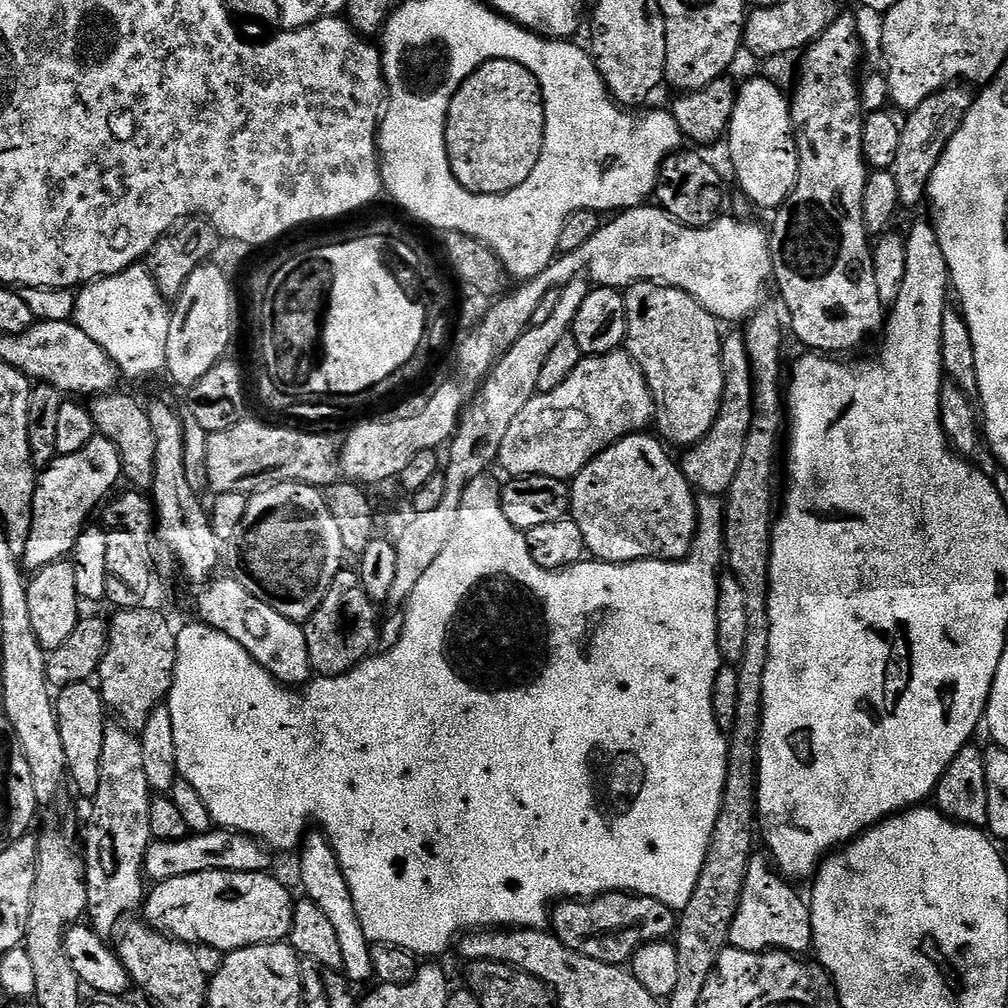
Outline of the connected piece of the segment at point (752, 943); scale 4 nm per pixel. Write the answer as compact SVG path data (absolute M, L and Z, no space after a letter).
M764 854L753 855L746 870L746 882L742 886L742 898L730 926L728 943L738 950L751 952L791 952L808 954L812 946L812 910L807 899L804 900L791 888L789 881L781 876L776 865Z

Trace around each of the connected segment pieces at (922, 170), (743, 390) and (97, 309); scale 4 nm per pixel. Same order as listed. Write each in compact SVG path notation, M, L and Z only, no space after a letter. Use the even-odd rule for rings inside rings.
M949 86L935 92L922 106L903 117L893 176L898 185L899 200L903 207L916 206L927 197L928 184L937 168L946 146L962 126L974 99L973 93L964 86Z
M736 330L720 341L720 357L724 371L724 389L718 418L714 426L697 444L692 445L679 457L678 463L688 484L697 493L706 496L723 497L734 482L734 473L742 463L742 450L746 446L746 434L750 432L752 421L752 367L750 354L746 354L746 342L743 331Z
M140 266L128 268L117 275L93 280L79 292L77 300L71 289L26 288L22 295L35 312L37 321L66 321L74 316L75 324L106 350L123 377L144 378L167 367L171 309L150 272ZM75 306L76 316L73 314Z

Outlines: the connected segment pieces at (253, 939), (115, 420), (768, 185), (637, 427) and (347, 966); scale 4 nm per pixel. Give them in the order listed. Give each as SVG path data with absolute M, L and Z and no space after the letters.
M195 872L186 878L159 881L147 893L147 923L190 945L205 944L225 954L259 944L288 940L294 896L268 872Z
M113 390L105 392L93 399L90 404L90 411L94 418L94 426L97 433L106 438L110 438L110 442L114 442L114 446L118 446L118 454L122 458L125 481L129 480L131 487L136 490L151 489L154 482L154 458L156 454L156 446L154 444L154 426L148 417L147 407L142 403L139 404L132 396L127 396L121 390Z
M748 80L739 85L726 145L739 191L751 205L775 210L784 204L797 184L800 159L796 131L792 129L789 97L772 80Z
M627 351L611 352L605 356L585 356L580 365L558 386L558 390L539 393L526 402L514 418L506 438L502 438L499 467L504 467L509 477L549 476L559 480L571 481L598 454L627 436L643 433L647 424L654 420L652 395L643 370L633 362Z
M312 830L305 835L299 849L300 884L304 887L303 895L326 914L333 924L336 937L342 949L342 969L353 985L359 986L373 979L372 950L366 934L362 934L362 922L358 922L358 910L354 910L354 898L350 898L350 886L346 882L346 874L342 874L342 866L338 862L338 854L334 854L334 846L328 837L319 830Z

